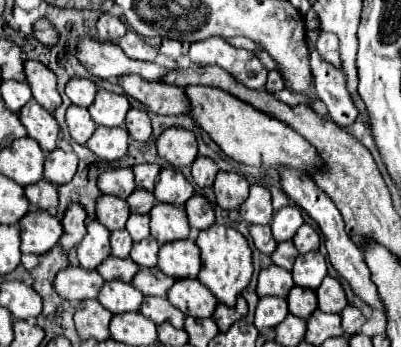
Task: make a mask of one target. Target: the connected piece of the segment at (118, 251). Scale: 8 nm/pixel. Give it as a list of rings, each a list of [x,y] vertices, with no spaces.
[[[115,230],[111,232],[111,254],[117,258],[127,258],[129,250],[133,246],[133,240],[127,230]]]

